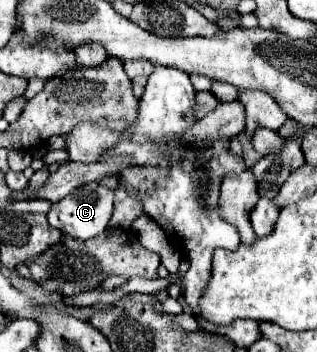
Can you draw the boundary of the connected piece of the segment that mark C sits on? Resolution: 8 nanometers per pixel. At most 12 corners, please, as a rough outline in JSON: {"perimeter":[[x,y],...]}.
{"perimeter":[[73,189],[47,213],[51,227],[87,241],[105,231],[113,191]]}

